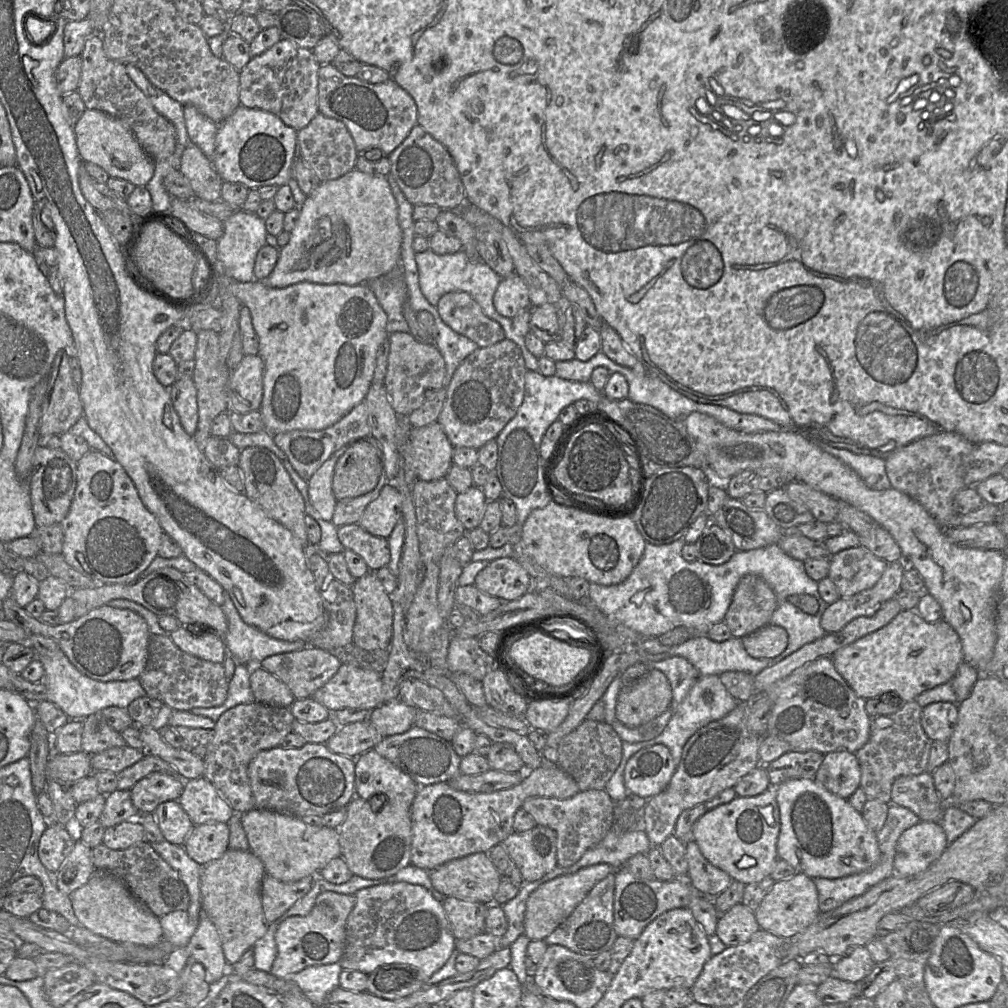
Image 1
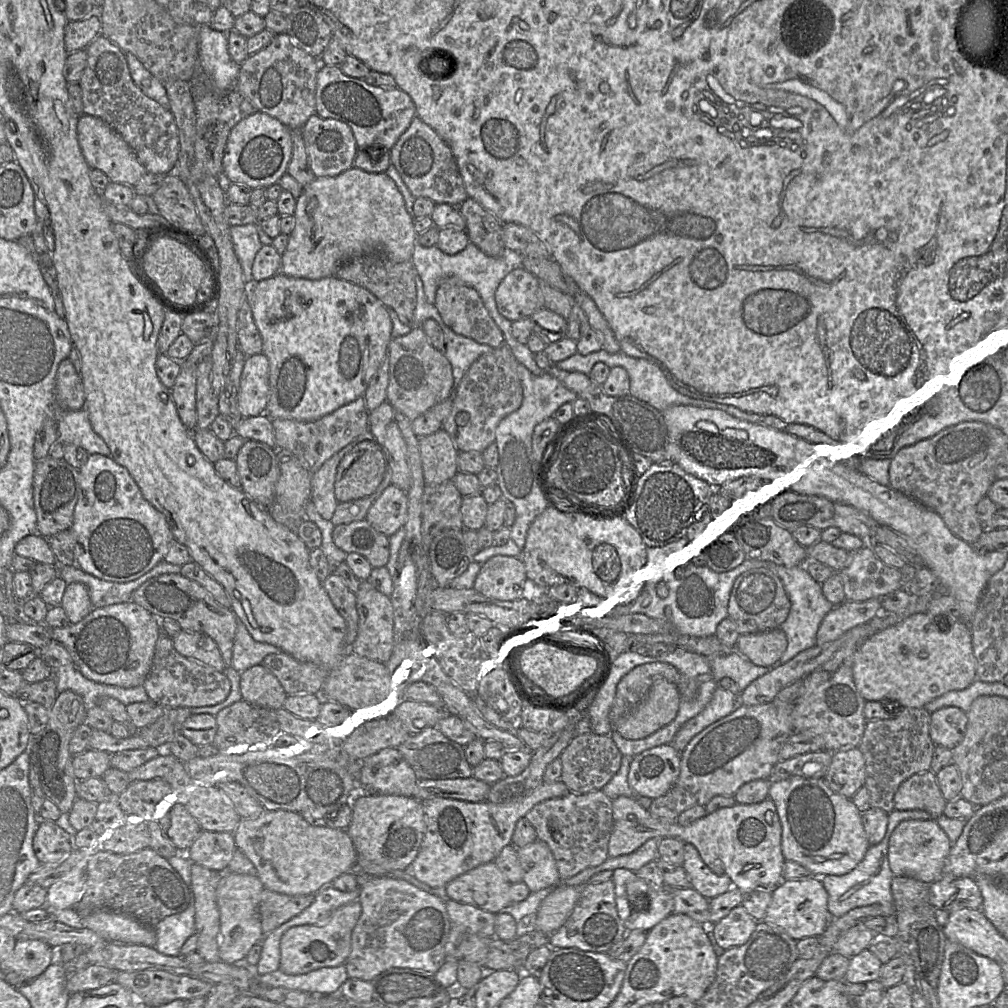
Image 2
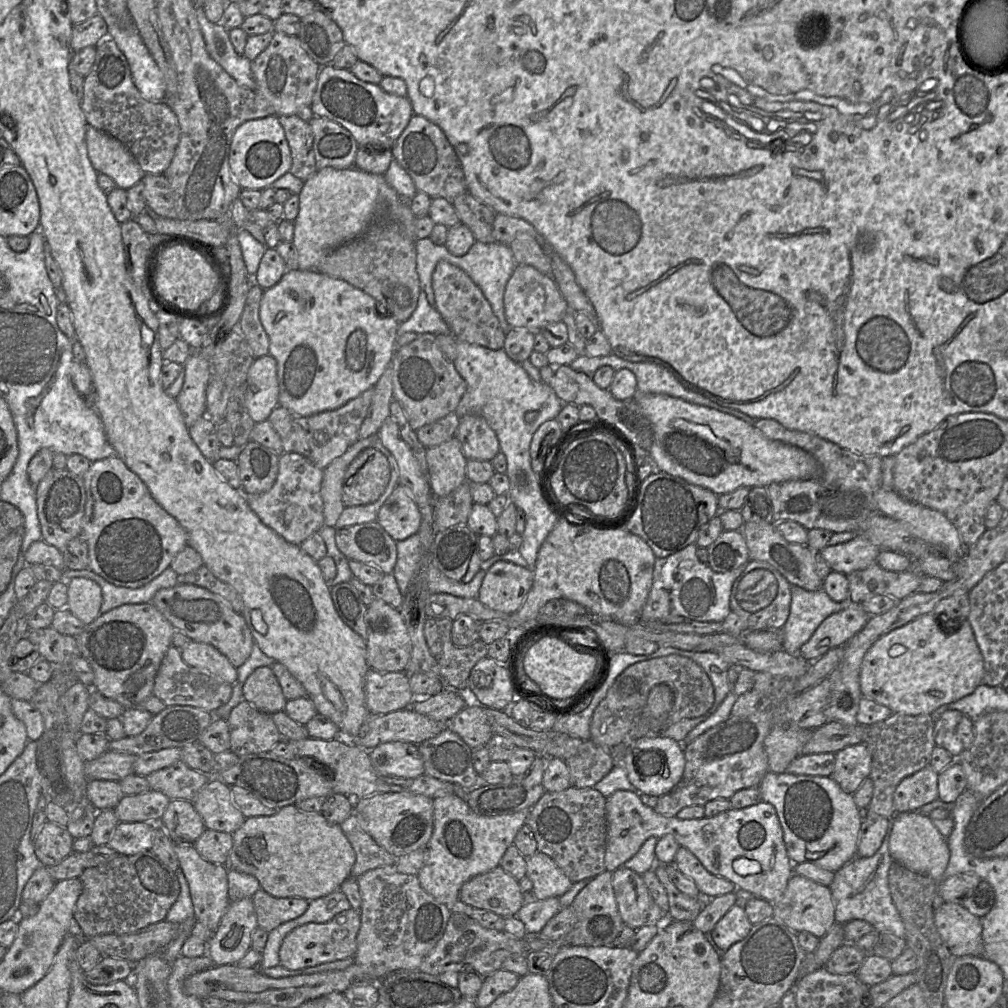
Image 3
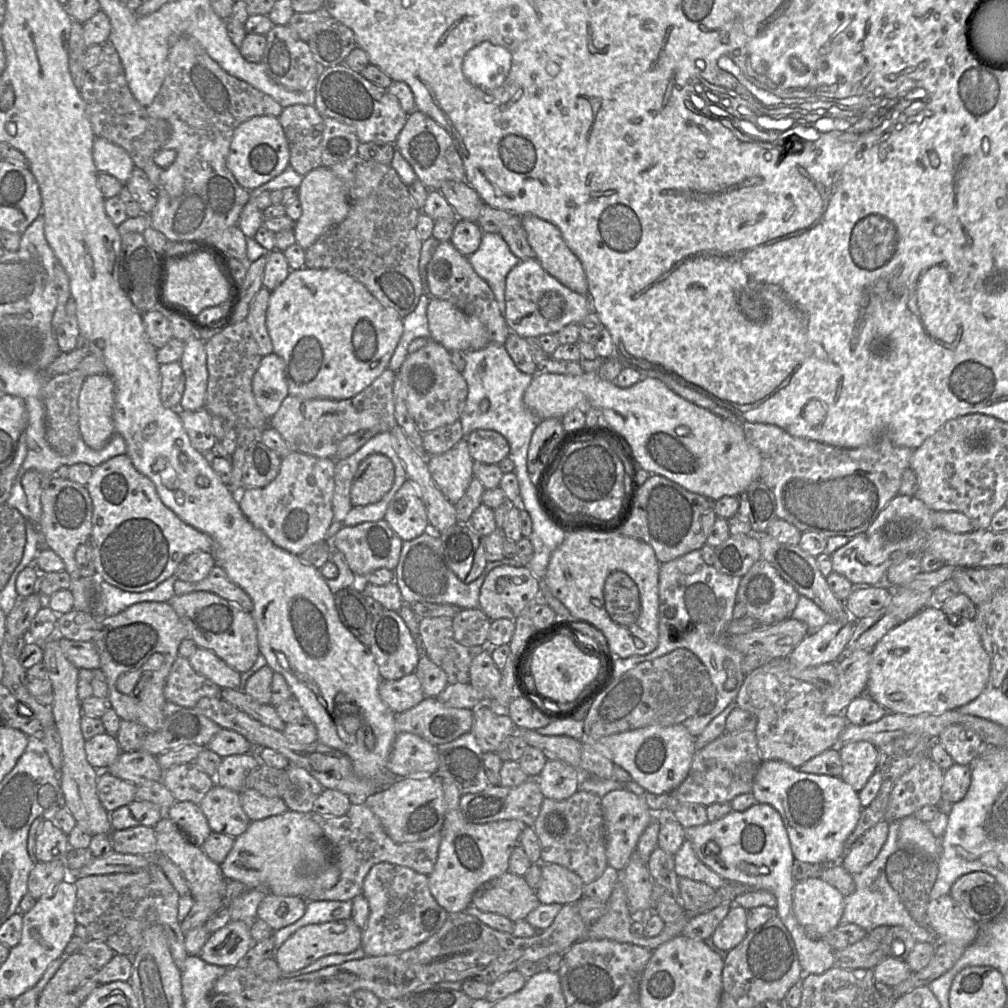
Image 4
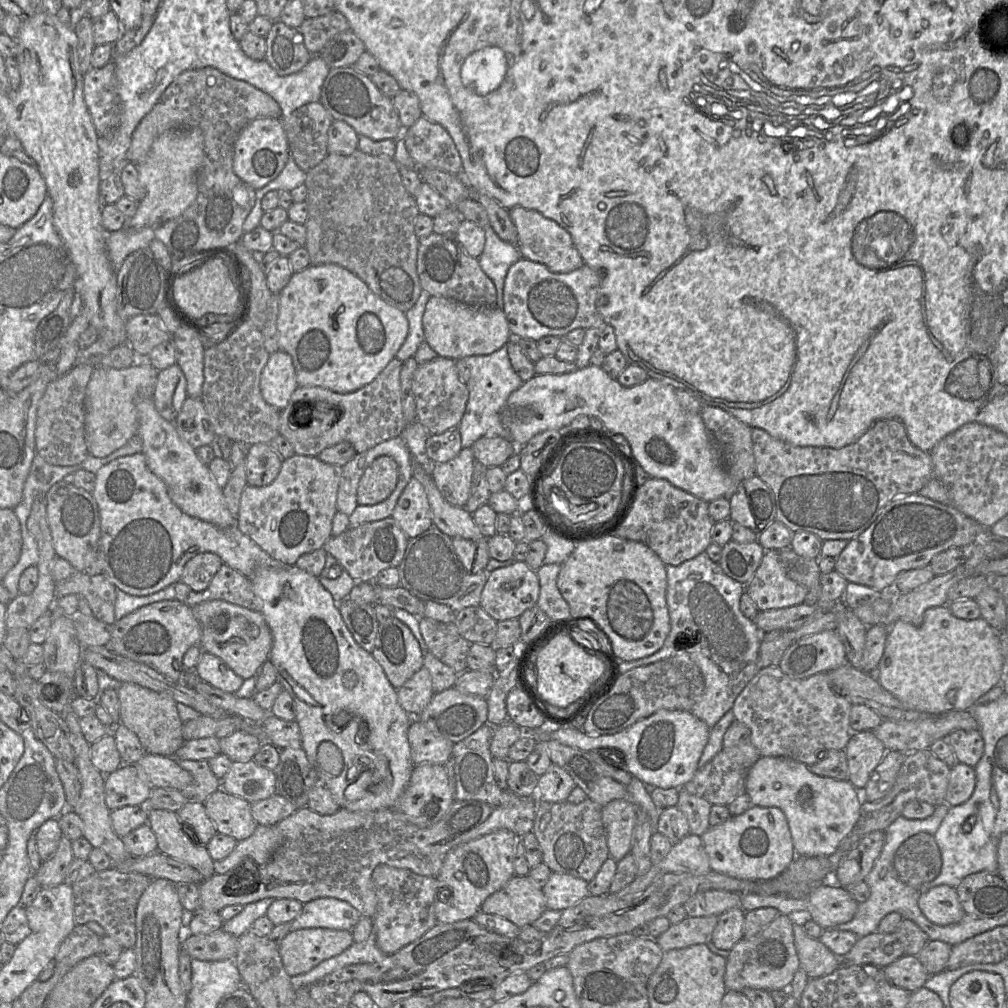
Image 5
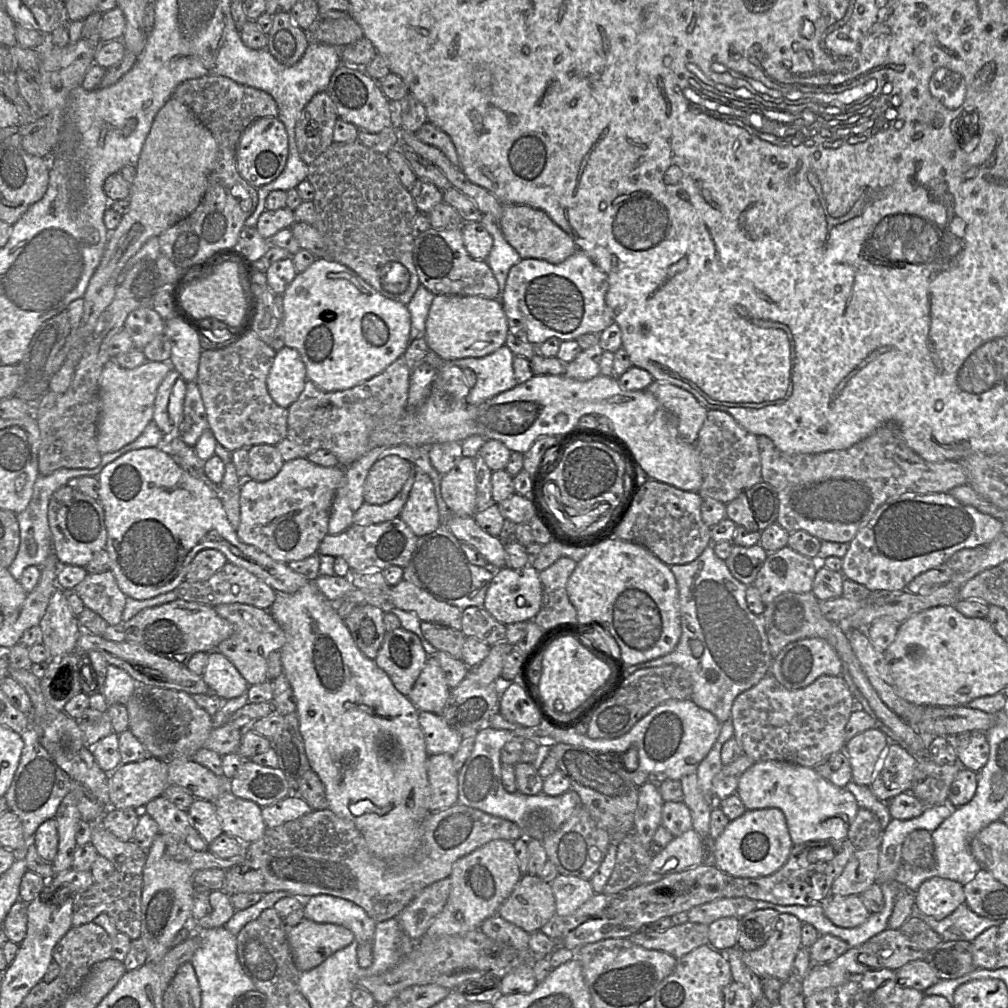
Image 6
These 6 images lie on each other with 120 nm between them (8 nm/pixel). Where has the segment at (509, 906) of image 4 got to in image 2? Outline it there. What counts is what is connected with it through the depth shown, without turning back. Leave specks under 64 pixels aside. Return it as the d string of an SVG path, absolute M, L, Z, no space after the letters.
M488 862L451 880L442 894L446 899L497 914L512 904L510 886L498 866Z

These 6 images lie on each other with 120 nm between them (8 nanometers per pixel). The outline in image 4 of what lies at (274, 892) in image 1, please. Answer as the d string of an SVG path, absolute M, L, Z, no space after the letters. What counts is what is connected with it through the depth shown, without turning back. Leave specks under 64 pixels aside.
M266 894L257 909L257 918L277 931L299 920L306 911L306 903L298 896L276 896Z

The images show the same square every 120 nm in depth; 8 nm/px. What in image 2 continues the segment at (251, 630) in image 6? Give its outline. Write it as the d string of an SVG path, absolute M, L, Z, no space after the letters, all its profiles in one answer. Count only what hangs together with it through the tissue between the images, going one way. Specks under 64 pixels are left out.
M162 574L149 579L136 589L131 595L131 602L145 608L160 621L176 621L182 631L209 636L217 643L225 666L232 667L237 616L232 610L218 604L213 596L197 582L181 574Z

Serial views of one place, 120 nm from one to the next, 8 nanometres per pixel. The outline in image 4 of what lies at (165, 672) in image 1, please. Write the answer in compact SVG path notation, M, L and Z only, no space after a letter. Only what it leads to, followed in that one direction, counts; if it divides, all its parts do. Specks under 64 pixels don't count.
M177 656L164 685L164 696L185 708L194 708L204 697L219 698L221 688L191 667L187 658Z

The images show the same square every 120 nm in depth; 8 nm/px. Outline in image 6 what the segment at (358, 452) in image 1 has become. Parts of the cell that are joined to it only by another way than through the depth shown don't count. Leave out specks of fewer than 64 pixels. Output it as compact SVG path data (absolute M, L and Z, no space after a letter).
M397 455L378 459L364 483L364 502L373 505L389 502L400 492L413 470L411 462Z

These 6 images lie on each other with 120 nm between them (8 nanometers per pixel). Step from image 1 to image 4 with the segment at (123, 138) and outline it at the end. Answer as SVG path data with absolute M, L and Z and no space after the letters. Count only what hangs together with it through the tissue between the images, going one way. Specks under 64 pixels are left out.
M95 137L92 157L99 173L107 173L124 185L135 167L131 157L122 147L102 137Z

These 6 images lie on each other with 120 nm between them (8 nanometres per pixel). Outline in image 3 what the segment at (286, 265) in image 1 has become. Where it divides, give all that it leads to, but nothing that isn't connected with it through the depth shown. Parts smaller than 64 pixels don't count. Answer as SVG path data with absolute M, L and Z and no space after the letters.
M356 167L317 170L304 181L299 196L299 212L294 222L292 243L298 252L298 269L315 270L319 262L340 245L359 237L370 225L377 212L377 204L388 203L403 232L413 239L416 217L409 201L404 200L386 181L383 174L373 174Z

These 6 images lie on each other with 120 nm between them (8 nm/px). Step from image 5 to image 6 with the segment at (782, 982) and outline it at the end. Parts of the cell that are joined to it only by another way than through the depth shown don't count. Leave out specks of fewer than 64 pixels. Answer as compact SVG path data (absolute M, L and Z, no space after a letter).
M779 914L771 935L759 949L743 951L742 961L760 978L774 977L785 981L801 946L803 923L792 914Z

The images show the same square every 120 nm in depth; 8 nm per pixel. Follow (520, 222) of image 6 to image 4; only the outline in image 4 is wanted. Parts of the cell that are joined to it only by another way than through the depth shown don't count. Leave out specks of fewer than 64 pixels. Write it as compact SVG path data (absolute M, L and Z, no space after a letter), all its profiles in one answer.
M535 215L521 216L535 259L564 286L588 295L588 282L581 261L569 248L557 226Z

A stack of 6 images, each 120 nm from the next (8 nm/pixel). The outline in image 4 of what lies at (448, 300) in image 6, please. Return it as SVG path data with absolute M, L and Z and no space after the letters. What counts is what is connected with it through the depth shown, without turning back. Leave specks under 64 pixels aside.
M430 297L426 315L429 339L441 344L448 351L478 350L490 343L488 331L478 317L464 313L446 300Z

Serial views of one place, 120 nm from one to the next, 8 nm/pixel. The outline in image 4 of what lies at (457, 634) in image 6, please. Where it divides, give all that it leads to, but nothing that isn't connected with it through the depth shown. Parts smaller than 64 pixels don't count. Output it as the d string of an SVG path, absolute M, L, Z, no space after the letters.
M452 618L419 619L419 641L425 654L446 674L448 684L469 683L472 660L485 648L465 646L454 638Z

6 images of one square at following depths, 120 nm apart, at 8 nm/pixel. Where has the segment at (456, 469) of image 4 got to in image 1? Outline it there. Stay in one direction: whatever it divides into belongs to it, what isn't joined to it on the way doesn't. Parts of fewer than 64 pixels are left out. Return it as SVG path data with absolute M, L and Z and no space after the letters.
M438 422L412 427L409 442L418 479L433 481L447 476L454 447Z

